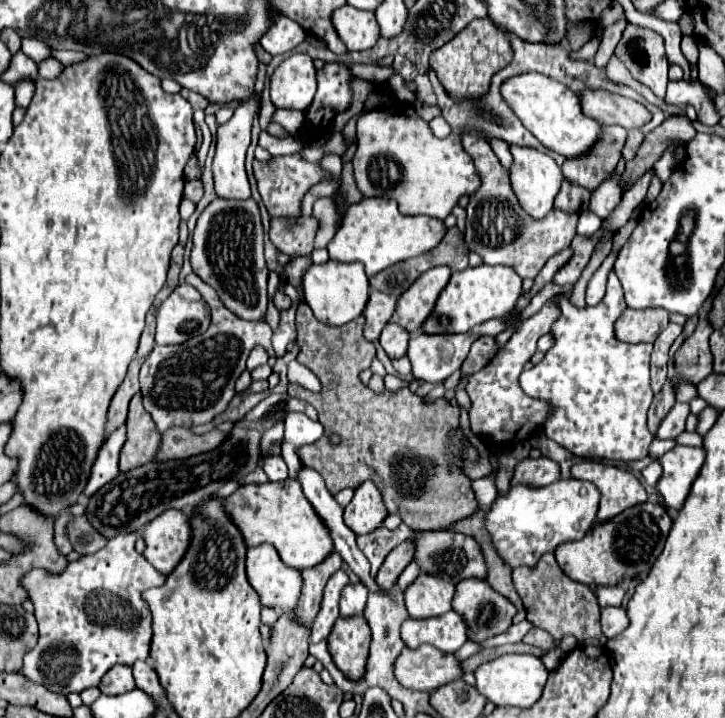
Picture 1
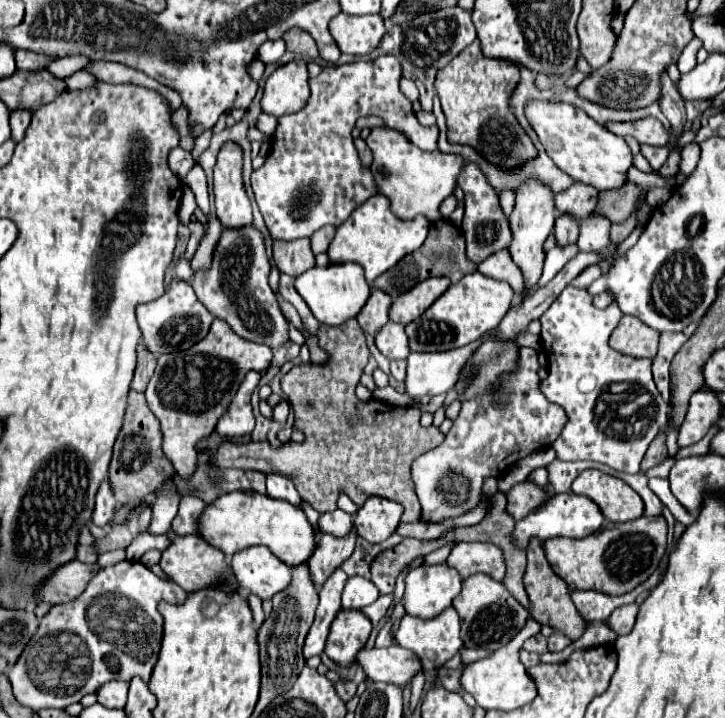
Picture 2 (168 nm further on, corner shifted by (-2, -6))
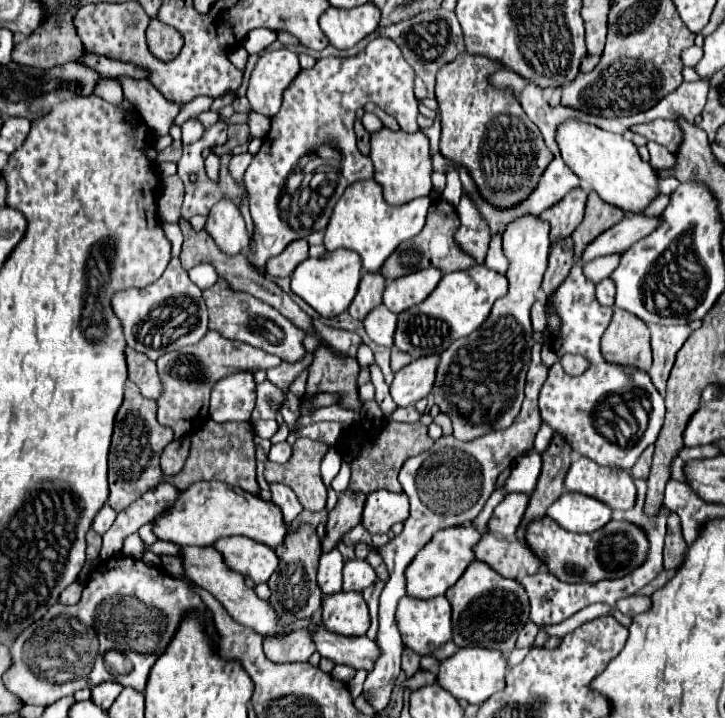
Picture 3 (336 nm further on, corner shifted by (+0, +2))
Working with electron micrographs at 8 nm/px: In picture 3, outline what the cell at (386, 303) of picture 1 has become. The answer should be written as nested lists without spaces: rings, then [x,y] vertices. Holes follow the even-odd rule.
[[[364,272],[362,280],[360,280],[360,288],[358,288],[358,292],[356,292],[356,296],[354,296],[354,300],[348,308],[350,316],[356,318],[356,320],[364,320],[370,310],[380,306],[384,286],[386,286],[386,280],[380,272],[376,272],[374,276]]]

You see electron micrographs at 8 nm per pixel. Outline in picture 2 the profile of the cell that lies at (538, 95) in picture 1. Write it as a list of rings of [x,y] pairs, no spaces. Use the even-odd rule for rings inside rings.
[[[528,100],[526,120],[538,134],[546,154],[554,160],[554,164],[570,174],[576,182],[590,184],[600,192],[620,188],[626,182],[626,170],[632,166],[630,148],[622,136],[608,132],[584,110],[566,102]]]

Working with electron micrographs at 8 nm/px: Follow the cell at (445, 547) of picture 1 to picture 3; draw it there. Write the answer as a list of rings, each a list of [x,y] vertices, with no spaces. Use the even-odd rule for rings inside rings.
[[[484,534],[482,540],[474,546],[476,560],[486,562],[504,578],[516,578],[518,574],[534,574],[542,568],[542,560],[518,538],[496,538]]]

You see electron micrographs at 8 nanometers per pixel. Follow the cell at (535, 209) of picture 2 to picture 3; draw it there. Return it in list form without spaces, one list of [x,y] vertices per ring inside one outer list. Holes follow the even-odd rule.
[[[524,216],[508,226],[502,238],[502,250],[508,258],[508,292],[506,296],[498,298],[494,302],[494,308],[490,316],[486,318],[486,324],[482,328],[476,328],[470,336],[456,340],[450,344],[446,352],[440,354],[440,364],[436,370],[436,382],[432,388],[434,404],[440,408],[440,412],[448,414],[452,420],[452,436],[466,442],[476,440],[478,436],[484,436],[486,432],[508,428],[522,406],[524,400],[524,384],[526,384],[526,372],[530,366],[530,352],[536,340],[532,338],[532,324],[530,324],[530,308],[536,302],[536,292],[540,290],[542,276],[548,266],[548,254],[550,254],[550,240],[548,240],[550,228],[548,224],[536,216]]]

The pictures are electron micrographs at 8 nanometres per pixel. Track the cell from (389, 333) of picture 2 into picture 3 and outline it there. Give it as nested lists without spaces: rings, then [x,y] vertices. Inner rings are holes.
[[[384,304],[374,308],[374,312],[370,312],[370,316],[366,316],[366,320],[362,320],[362,324],[372,342],[376,342],[380,346],[388,346],[388,348],[394,346],[396,314],[390,312]]]

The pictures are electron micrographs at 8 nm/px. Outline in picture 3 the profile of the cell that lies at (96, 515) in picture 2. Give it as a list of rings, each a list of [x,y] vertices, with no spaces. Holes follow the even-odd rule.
[[[106,504],[106,506],[96,514],[96,518],[94,518],[94,522],[92,522],[92,530],[102,536],[102,534],[112,526],[114,518],[116,518],[116,512]]]

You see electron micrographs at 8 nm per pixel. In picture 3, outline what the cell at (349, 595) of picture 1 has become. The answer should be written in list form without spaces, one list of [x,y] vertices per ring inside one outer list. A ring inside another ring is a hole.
[[[350,560],[344,564],[344,590],[362,592],[376,580],[374,568],[366,560]]]

